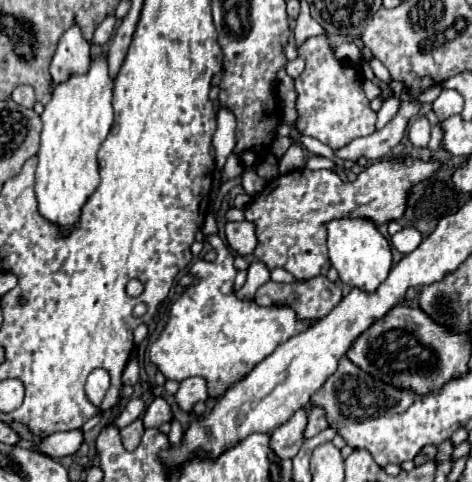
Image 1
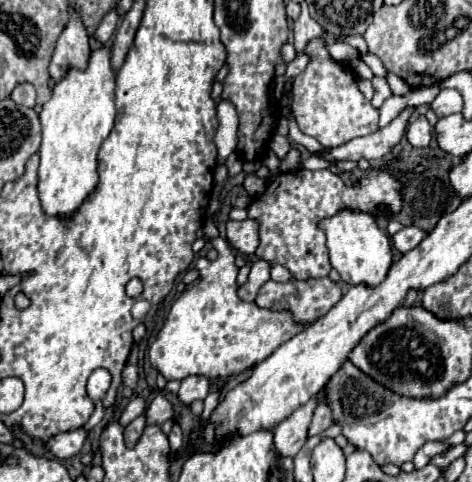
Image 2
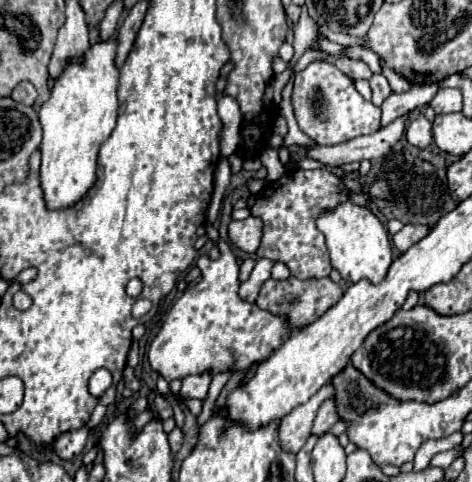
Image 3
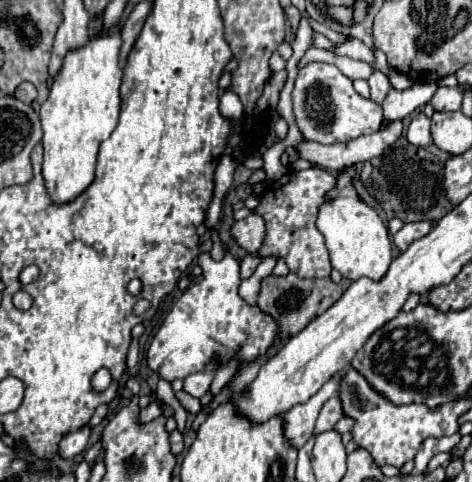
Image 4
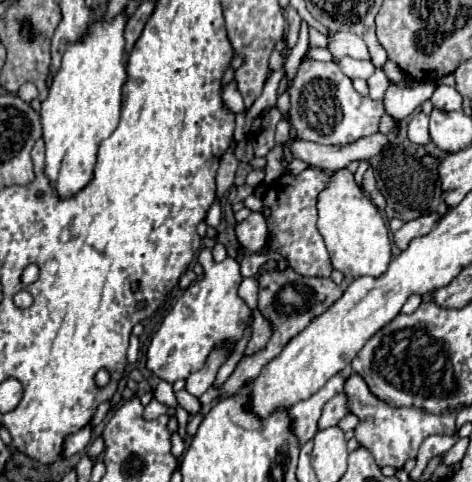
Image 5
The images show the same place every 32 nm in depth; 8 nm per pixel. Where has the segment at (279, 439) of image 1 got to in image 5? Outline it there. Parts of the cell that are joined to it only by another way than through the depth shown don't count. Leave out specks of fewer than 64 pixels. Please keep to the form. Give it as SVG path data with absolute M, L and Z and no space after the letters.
M344 370L336 376L332 376L316 394L312 394L310 398L294 404L290 408L290 416L292 416L292 432L298 436L298 440L304 444L308 440L314 438L316 430L318 430L318 420L320 420L320 412L324 408L324 404L340 394L344 390L344 380L348 378L350 370Z

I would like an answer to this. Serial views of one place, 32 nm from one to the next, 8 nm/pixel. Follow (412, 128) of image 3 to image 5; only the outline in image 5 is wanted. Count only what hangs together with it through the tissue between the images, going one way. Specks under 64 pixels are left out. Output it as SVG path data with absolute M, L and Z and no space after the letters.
M416 112L408 124L408 138L414 144L428 144L430 134L428 134L428 116L424 112Z

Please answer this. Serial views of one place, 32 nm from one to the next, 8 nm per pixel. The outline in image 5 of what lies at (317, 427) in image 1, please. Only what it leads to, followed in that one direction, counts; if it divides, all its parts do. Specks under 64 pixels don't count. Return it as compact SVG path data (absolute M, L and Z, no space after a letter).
M336 394L326 406L324 406L324 412L322 412L322 418L318 422L318 428L328 428L328 426L335 426L338 422L347 414L345 409L341 409L341 404L348 404L348 396L342 394Z

